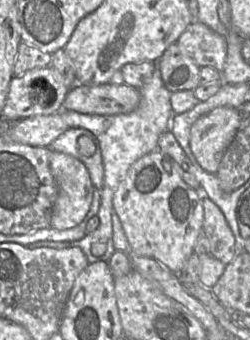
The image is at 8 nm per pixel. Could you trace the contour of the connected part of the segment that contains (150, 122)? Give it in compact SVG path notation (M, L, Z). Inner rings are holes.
M156 69L151 79L147 80L139 90L141 94L140 103L138 107L130 113L92 115L72 110L60 112L60 115L69 128L87 129L92 132L98 140L104 165L104 184L100 194L99 211L96 215L100 219L100 225L94 232L87 234L81 240L70 242L39 241L27 245L29 248L79 248L87 256L89 264L100 261L108 262L110 260L116 251L113 247L113 196L131 165L144 155L157 149L160 135L170 130L170 123L174 116L170 102L172 93L164 86L158 69ZM96 243L106 245L106 252L100 257L94 256L91 251L92 246Z

